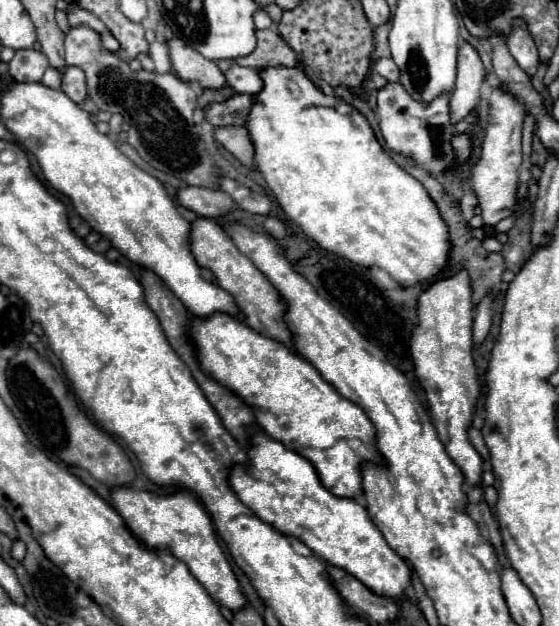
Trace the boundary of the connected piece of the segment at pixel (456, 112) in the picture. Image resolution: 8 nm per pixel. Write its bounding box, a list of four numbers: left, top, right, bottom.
[451,42,485,122]

